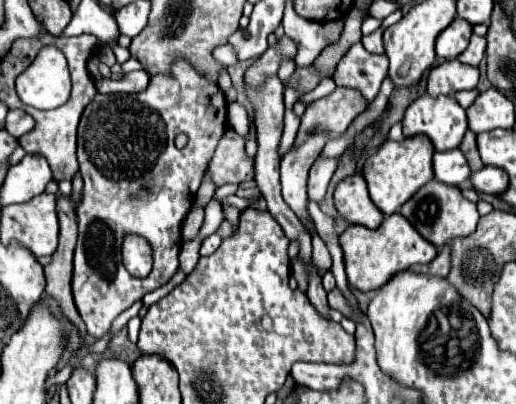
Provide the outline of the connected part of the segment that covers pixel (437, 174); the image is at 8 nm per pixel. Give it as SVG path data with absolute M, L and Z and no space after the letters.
M460 149L434 153L434 179L448 185L458 185L468 177L470 177L470 167Z

